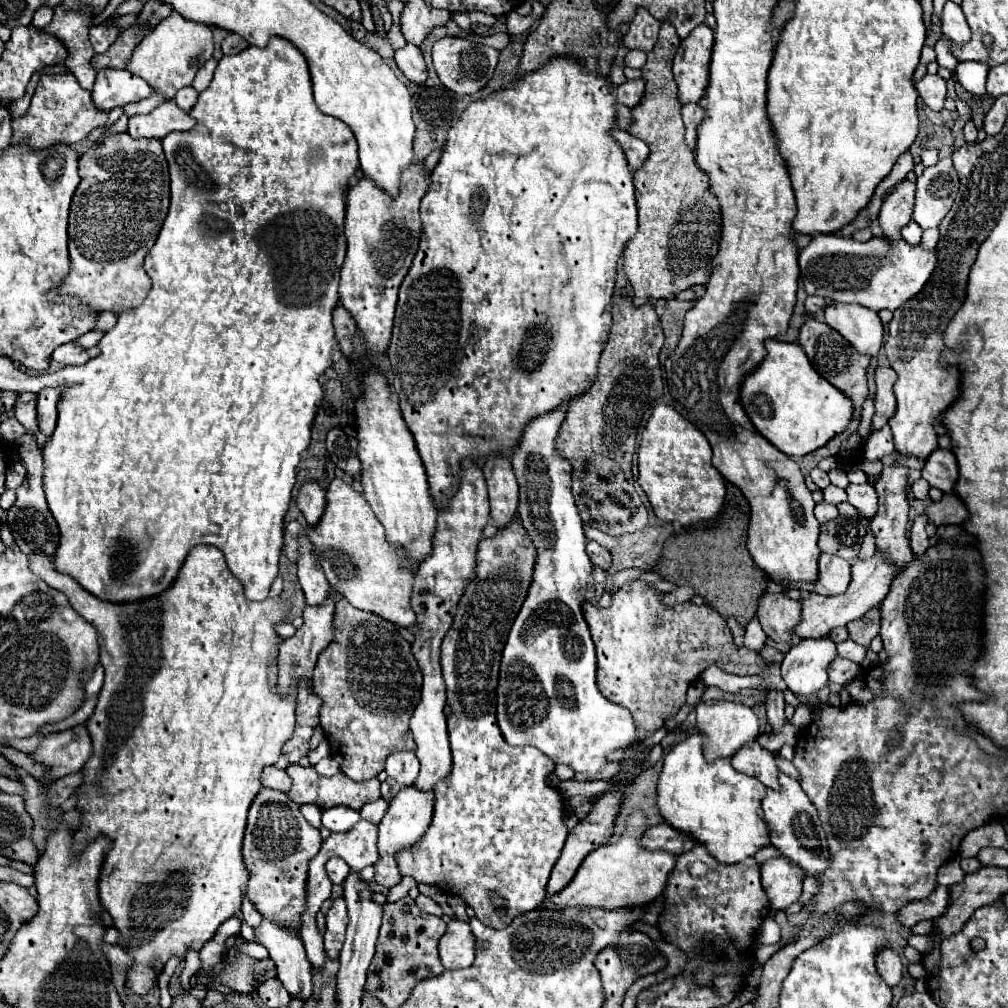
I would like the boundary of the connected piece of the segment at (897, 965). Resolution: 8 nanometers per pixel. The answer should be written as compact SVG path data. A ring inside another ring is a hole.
M886 948L884 952L880 952L880 956L876 956L876 968L886 984L890 984L890 986L900 984L904 968L902 968L900 956L894 950Z

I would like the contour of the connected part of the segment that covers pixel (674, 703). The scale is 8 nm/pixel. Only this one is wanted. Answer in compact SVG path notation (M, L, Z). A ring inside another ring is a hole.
M636 578L630 584L624 584L612 592L612 604L608 608L590 602L584 602L582 606L598 656L598 676L596 676L598 688L608 700L622 704L632 712L640 732L638 740L652 736L658 728L664 726L664 720L668 716L674 716L680 710L680 706L684 706L688 686L708 666L718 666L724 672L742 674L742 676L752 676L762 670L768 670L768 662L760 656L760 652L748 650L746 646L738 648L734 644L732 632L728 630L724 618L714 608L696 606L690 600L666 606L662 598L664 598L662 592L654 590L646 580Z

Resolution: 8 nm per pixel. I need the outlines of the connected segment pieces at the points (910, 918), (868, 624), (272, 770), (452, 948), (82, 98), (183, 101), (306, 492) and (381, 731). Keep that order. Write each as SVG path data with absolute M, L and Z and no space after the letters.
M938 886L930 898L912 902L910 906L902 908L898 912L898 916L904 926L914 926L920 920L932 920L932 918L942 916L944 910L948 908L948 904L950 904L950 890L946 886Z
M872 608L864 614L864 618L858 618L858 620L852 620L850 624L846 624L848 632L850 632L850 638L856 642L856 644L862 644L868 648L870 640L880 632L880 608Z
M266 766L264 772L262 772L262 784L264 784L266 788L272 788L272 790L288 792L288 786L290 786L292 782L290 782L290 776L286 774L286 770L276 768L276 766Z
M448 922L446 934L440 938L440 960L444 968L466 968L474 962L474 936L468 922Z
M66 72L64 76L42 76L28 112L12 120L12 144L18 140L26 140L32 148L48 148L58 142L76 144L86 140L94 128L104 126L108 122L108 114L110 112L96 108L90 92L78 84L72 72Z
M186 86L184 90L180 90L180 92L174 96L174 102L176 102L180 108L184 108L186 112L196 104L196 100L198 100L198 92L196 92L192 86Z
M306 482L300 490L298 490L298 508L302 510L308 526L316 526L326 510L326 496L324 490L316 484L316 482Z
M340 598L336 604L334 628L334 640L318 656L312 678L312 690L316 696L322 698L320 726L330 742L330 754L340 764L342 772L356 782L370 780L384 770L384 760L392 752L416 748L412 732L408 728L408 720L420 702L422 672L410 644L402 638L398 626L376 616L374 612L358 610L348 604L348 600Z

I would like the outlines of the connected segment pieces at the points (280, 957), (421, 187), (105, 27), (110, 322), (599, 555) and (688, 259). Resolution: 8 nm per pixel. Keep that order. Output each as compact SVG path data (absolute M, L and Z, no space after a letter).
M262 918L260 926L254 928L254 936L270 952L270 958L276 962L278 968L278 980L284 984L290 996L302 996L304 1000L310 998L312 972L304 946L300 944L298 930Z
M412 164L412 168L404 172L404 184L400 186L396 200L384 196L376 184L364 178L356 186L350 186L346 194L344 234L348 240L348 252L340 270L340 302L356 320L366 348L382 356L386 356L390 346L398 288L418 250L422 234L418 206L428 184L430 178L424 174L424 164Z
M105 21L100 26L94 26L90 30L90 42L92 42L92 48L96 54L102 54L108 50L108 46L116 40L119 31L114 26L110 25L109 22Z
M100 312L94 324L94 330L98 332L108 332L116 324L116 314L114 312Z
M588 542L586 544L586 552L588 552L588 556L590 556L590 560L592 560L594 566L600 566L602 570L610 568L612 558L610 558L610 552L604 546L600 546L598 542Z
M670 22L660 24L660 36L656 46L648 52L648 60L642 68L646 80L646 94L644 100L632 110L632 128L630 132L650 146L650 156L634 172L634 186L636 186L636 204L638 204L638 232L628 240L624 250L624 272L634 288L634 304L640 306L646 300L658 298L672 298L678 292L694 286L706 284L712 274L712 260L718 252L720 234L722 234L722 214L720 202L708 188L708 172L704 172L694 158L694 152L684 142L684 124L680 118L682 104L678 100L678 86L672 76L672 56L680 46L680 36Z

